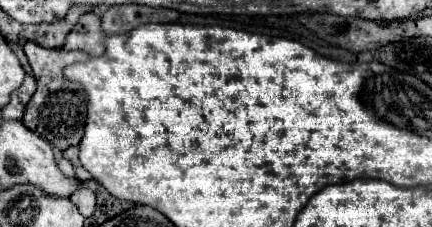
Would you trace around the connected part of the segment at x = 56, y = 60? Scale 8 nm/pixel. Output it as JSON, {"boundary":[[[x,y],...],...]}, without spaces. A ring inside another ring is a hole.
{"boundary":[[[33,41],[25,43],[25,55],[29,59],[29,65],[33,69],[33,77],[37,81],[37,91],[33,93],[33,97],[29,99],[29,105],[25,105],[25,113],[23,113],[23,123],[27,129],[31,129],[33,133],[37,131],[43,139],[47,139],[51,145],[55,145],[57,149],[67,149],[71,145],[79,145],[81,137],[83,137],[83,127],[85,127],[85,113],[87,113],[87,99],[85,93],[81,91],[79,85],[69,83],[63,79],[63,69],[69,67],[75,61],[85,61],[89,55],[81,53],[81,51],[63,51],[63,49],[43,49]],[[49,101],[49,123],[43,115],[45,107]]]}

